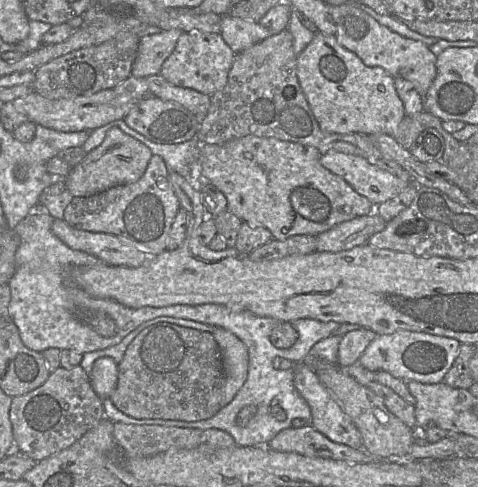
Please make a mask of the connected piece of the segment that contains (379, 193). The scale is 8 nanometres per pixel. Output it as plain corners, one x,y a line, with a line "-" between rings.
328,151
321,155
320,163
331,172
342,177
357,193
368,198
376,206
396,197
411,185
411,183
369,163
365,158
357,155

